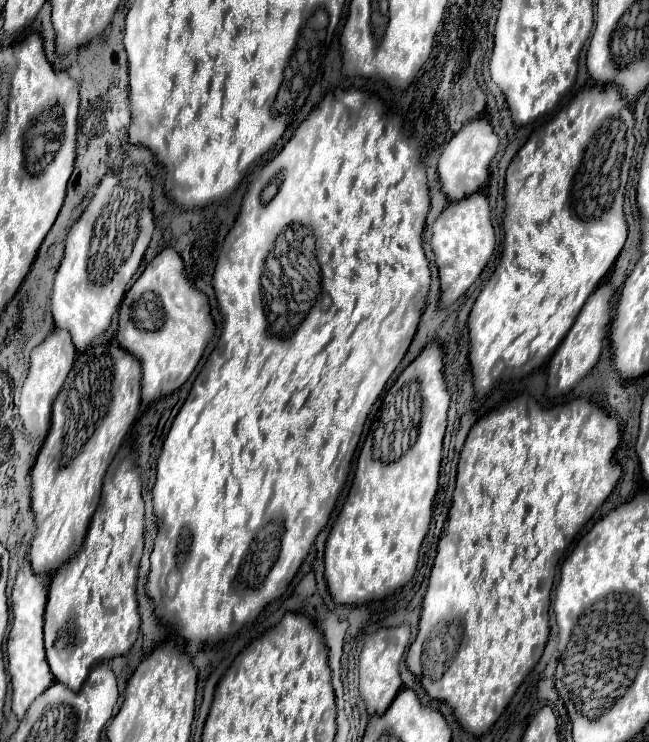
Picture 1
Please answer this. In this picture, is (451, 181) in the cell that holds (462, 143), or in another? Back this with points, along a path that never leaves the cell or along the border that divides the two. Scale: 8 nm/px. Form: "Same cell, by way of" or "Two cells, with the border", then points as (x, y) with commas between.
Same cell, by way of (448, 162)

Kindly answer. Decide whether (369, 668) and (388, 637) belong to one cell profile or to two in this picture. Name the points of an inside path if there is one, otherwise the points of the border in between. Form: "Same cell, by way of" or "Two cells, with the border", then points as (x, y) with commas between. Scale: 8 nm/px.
Same cell, by way of (376, 674), (390, 651)

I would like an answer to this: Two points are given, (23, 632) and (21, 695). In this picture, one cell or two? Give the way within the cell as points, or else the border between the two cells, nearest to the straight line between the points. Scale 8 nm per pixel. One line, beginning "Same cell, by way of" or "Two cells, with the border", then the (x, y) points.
Same cell, by way of (24, 664)

